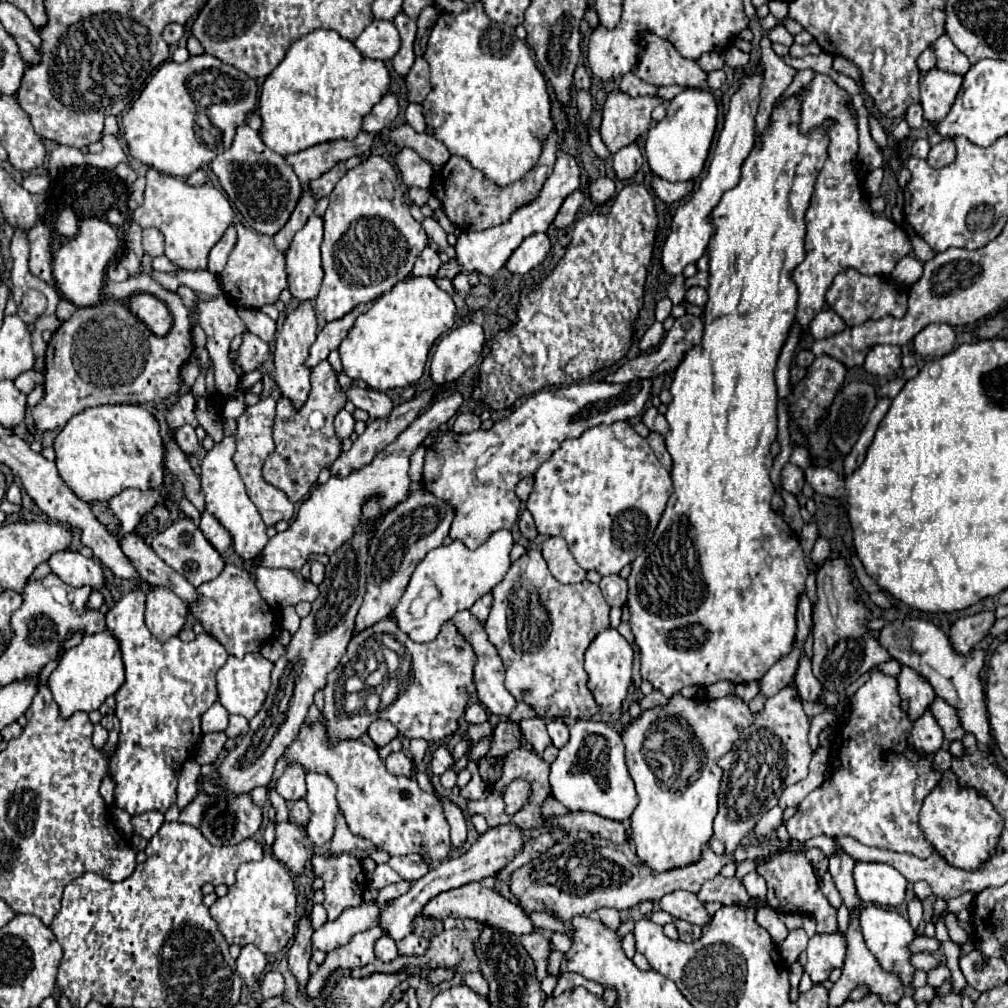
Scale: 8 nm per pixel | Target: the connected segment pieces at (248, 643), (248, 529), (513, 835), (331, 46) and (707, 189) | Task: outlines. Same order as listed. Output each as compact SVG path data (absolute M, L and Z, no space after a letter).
M228 564L218 578L198 586L196 592L200 592L200 604L186 604L190 614L204 626L206 634L216 638L228 650L228 654L236 658L244 658L244 654L250 652L258 654L266 640L274 638L280 612L266 604L256 588L254 576L246 568Z
M234 392L222 412L222 428L224 428L224 438L222 442L214 444L212 450L208 450L206 458L202 460L202 472L200 472L200 480L202 480L202 490L206 496L206 510L210 514L214 514L218 518L218 522L232 534L232 542L236 552L248 562L248 566L252 568L252 562L258 558L258 554L262 552L264 544L268 542L266 536L266 526L256 510L256 506L252 504L252 500L248 498L246 490L244 490L244 482L236 470L236 464L232 460L234 452L236 452L236 418L242 416L246 410L246 402L244 402L244 392Z
M502 824L502 826L496 826L496 828L488 828L470 850L462 852L458 858L444 860L438 868L430 870L426 876L422 876L418 882L414 882L412 888L406 894L392 900L384 910L380 910L378 920L376 920L378 926L384 928L384 932L392 940L402 940L404 936L408 936L412 932L414 916L422 912L422 908L428 904L430 898L438 896L440 892L464 886L468 882L476 882L476 880L494 876L496 872L500 872L500 868L504 868L512 858L516 858L520 854L520 848L524 848L524 844L526 844L524 830L516 824Z
M332 30L310 32L288 48L284 60L272 70L272 74L268 74L268 78L262 84L260 104L258 104L258 114L262 118L260 138L270 150L274 150L280 156L296 154L300 150L306 150L314 144L328 140L338 140L338 138L352 140L360 132L362 118L386 94L388 84L390 76L380 60L362 58L362 54L356 50L352 42L340 38Z
M754 66L742 78L740 90L730 100L730 110L726 114L726 122L720 132L720 138L718 138L718 144L716 144L716 150L714 150L714 156L712 156L712 162L708 168L708 176L702 180L698 192L692 194L676 210L676 214L672 218L670 236L662 248L662 264L670 276L682 274L684 266L698 262L700 256L706 252L708 240L712 238L712 208L716 208L716 204L720 202L720 196L724 196L724 192L728 192L730 188L736 186L736 180L740 180L740 164L744 164L744 156L748 156L748 152L752 152L754 116L756 116L758 102L760 102L760 98L758 98L760 86L762 86L762 70L760 70L760 66Z

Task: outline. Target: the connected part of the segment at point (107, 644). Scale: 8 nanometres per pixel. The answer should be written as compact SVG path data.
M108 630L92 636L84 636L82 644L64 652L58 668L48 678L48 688L60 708L62 718L70 718L74 712L92 712L100 704L118 692L124 684L124 664L120 658L120 648Z

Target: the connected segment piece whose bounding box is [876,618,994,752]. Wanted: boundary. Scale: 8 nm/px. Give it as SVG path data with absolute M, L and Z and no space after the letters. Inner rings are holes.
M906 618L906 620L896 620L892 624L886 624L878 638L882 648L888 650L888 654L914 668L918 674L922 674L930 686L934 688L936 696L946 700L958 714L960 726L976 736L976 744L980 744L980 748L984 748L984 752L990 752L994 748L994 740L992 740L992 732L990 732L990 724L988 724L988 712L986 712L986 702L984 702L984 686L982 686L982 678L980 672L984 668L984 650L974 648L968 654L958 654L948 636L932 622L924 622L918 618Z

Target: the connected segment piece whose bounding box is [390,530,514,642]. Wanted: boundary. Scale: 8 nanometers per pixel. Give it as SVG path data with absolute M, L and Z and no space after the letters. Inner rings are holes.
M498 530L488 538L486 544L476 550L468 550L462 542L452 542L450 546L438 546L430 550L426 558L416 566L410 584L402 594L398 606L392 610L390 618L414 642L436 640L444 622L448 622L456 612L472 608L478 598L500 584L510 568L508 556L512 546L512 534L508 530Z

